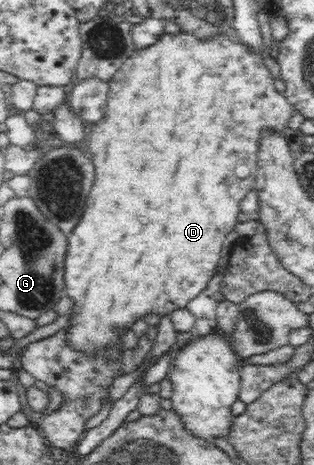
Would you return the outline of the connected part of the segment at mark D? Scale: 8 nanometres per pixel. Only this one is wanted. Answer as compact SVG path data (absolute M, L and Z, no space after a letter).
M187 32L176 36L164 34L150 48L136 49L135 52L120 65L118 72L110 79L108 94L108 110L104 118L96 124L87 125L84 150L88 150L94 164L94 184L88 194L88 202L76 226L67 236L66 258L64 258L64 292L72 300L68 325L61 331L67 345L91 360L107 360L118 362L124 354L122 336L132 329L132 324L143 320L146 316L166 317L180 308L187 308L206 288L215 274L222 252L222 242L235 230L236 218L240 214L240 200L253 190L256 180L257 140L264 127L280 132L288 126L292 117L292 105L287 96L275 87L275 80L270 70L264 65L264 58L252 55L250 50L235 39L235 35L216 36L213 40L198 40Z

